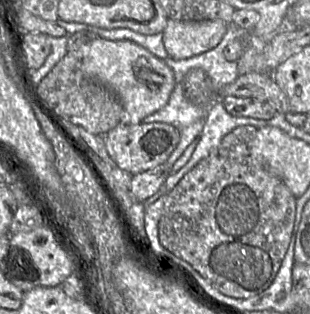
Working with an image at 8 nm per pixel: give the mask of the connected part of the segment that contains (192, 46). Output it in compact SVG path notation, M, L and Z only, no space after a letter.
M168 18L163 30L163 45L169 57L180 60L211 50L228 29L222 20L173 20Z

